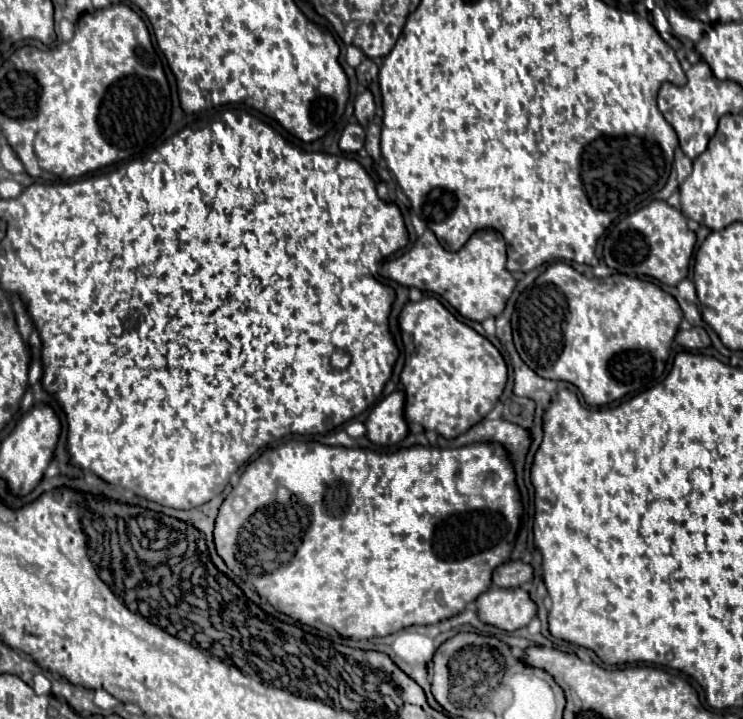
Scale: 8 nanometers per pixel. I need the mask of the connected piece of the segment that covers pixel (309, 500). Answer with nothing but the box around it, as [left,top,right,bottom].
[213,439,521,641]

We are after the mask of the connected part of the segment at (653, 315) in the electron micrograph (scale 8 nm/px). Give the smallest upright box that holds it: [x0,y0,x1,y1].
[511,263,683,405]

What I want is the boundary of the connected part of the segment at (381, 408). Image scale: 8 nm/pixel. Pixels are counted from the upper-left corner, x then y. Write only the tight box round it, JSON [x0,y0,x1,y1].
[365,391,407,447]

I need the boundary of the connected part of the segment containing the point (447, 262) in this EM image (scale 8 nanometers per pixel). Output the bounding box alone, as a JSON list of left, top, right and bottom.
[379,231,515,323]

